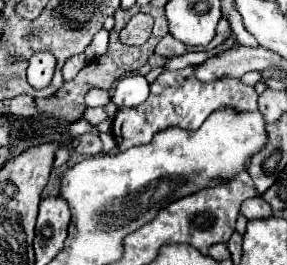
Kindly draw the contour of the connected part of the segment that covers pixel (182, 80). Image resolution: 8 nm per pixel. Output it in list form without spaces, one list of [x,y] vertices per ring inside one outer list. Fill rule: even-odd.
[[[188,66],[178,72],[164,72],[158,76],[156,82],[150,84],[150,96],[144,104],[136,108],[122,108],[118,110],[114,118],[114,138],[118,142],[118,148],[124,152],[138,144],[148,144],[156,132],[162,132],[166,128],[178,126],[184,130],[198,130],[202,122],[216,110],[228,106],[234,112],[254,112],[258,94],[252,86],[244,86],[236,78],[220,78],[214,82],[200,82],[194,78],[194,68]]]

